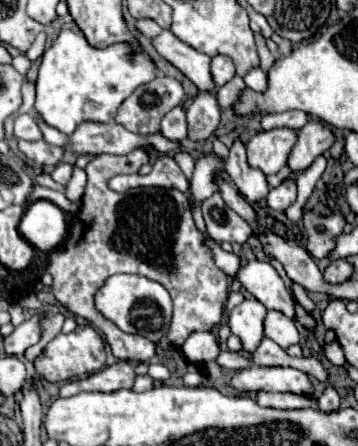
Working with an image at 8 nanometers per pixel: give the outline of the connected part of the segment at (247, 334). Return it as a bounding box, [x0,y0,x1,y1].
[228,299,266,353]

